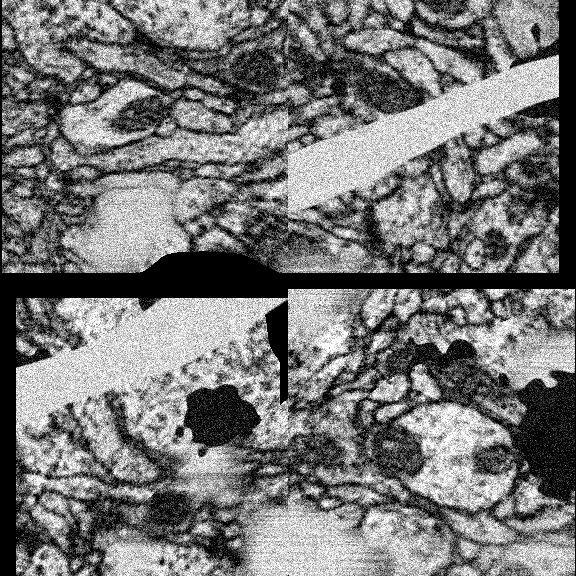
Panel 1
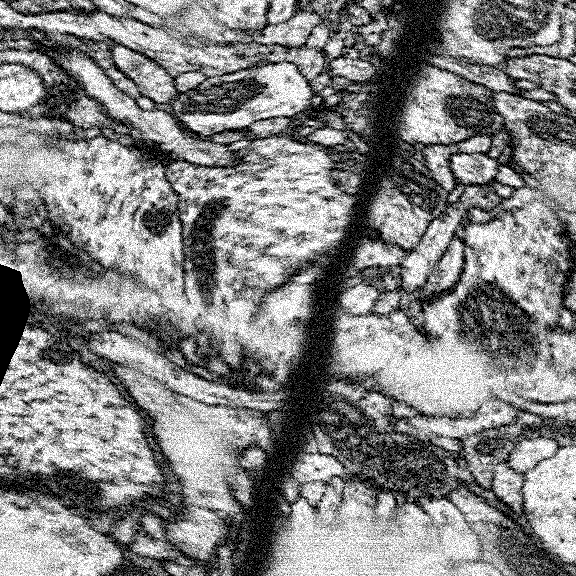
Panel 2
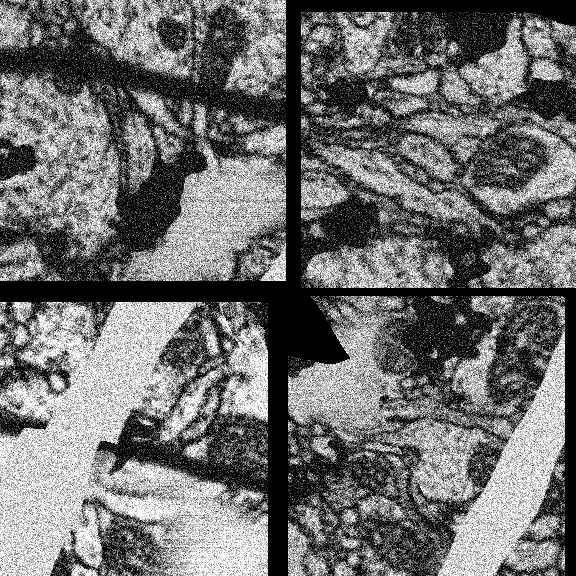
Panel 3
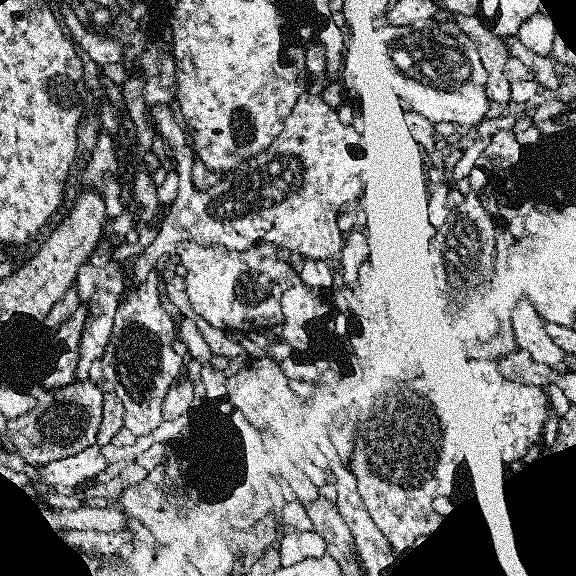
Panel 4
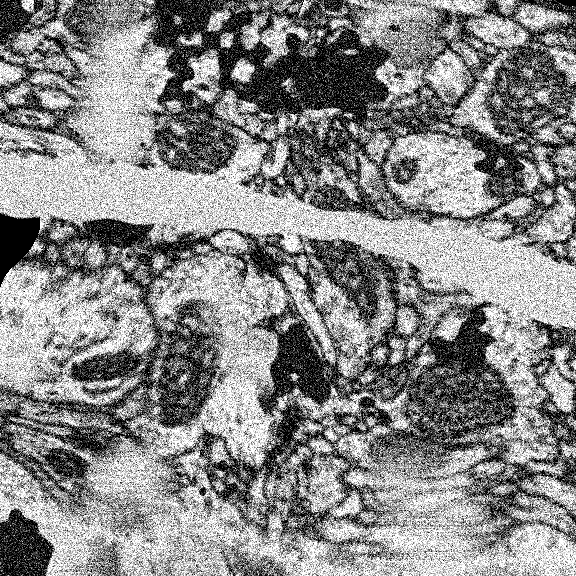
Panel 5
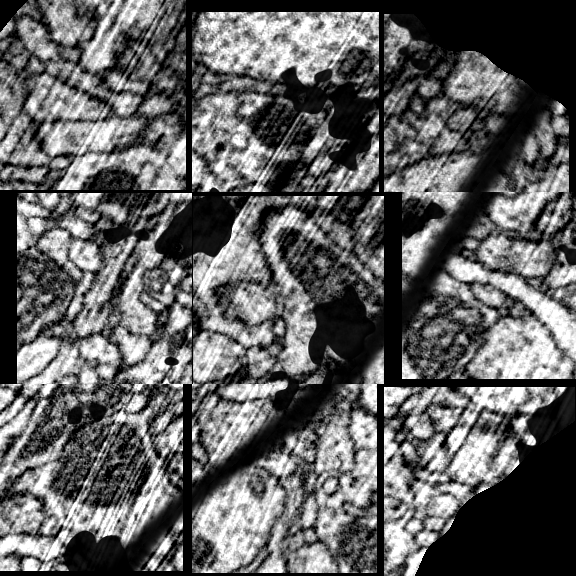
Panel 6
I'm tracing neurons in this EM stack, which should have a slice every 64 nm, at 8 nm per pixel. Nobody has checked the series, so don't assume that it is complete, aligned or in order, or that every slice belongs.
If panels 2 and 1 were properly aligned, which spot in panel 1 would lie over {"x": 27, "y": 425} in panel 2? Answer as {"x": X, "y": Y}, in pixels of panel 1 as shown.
{"x": 219, "y": 366}

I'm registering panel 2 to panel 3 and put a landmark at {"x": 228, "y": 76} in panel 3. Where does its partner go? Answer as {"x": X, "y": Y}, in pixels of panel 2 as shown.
{"x": 222, "y": 254}

